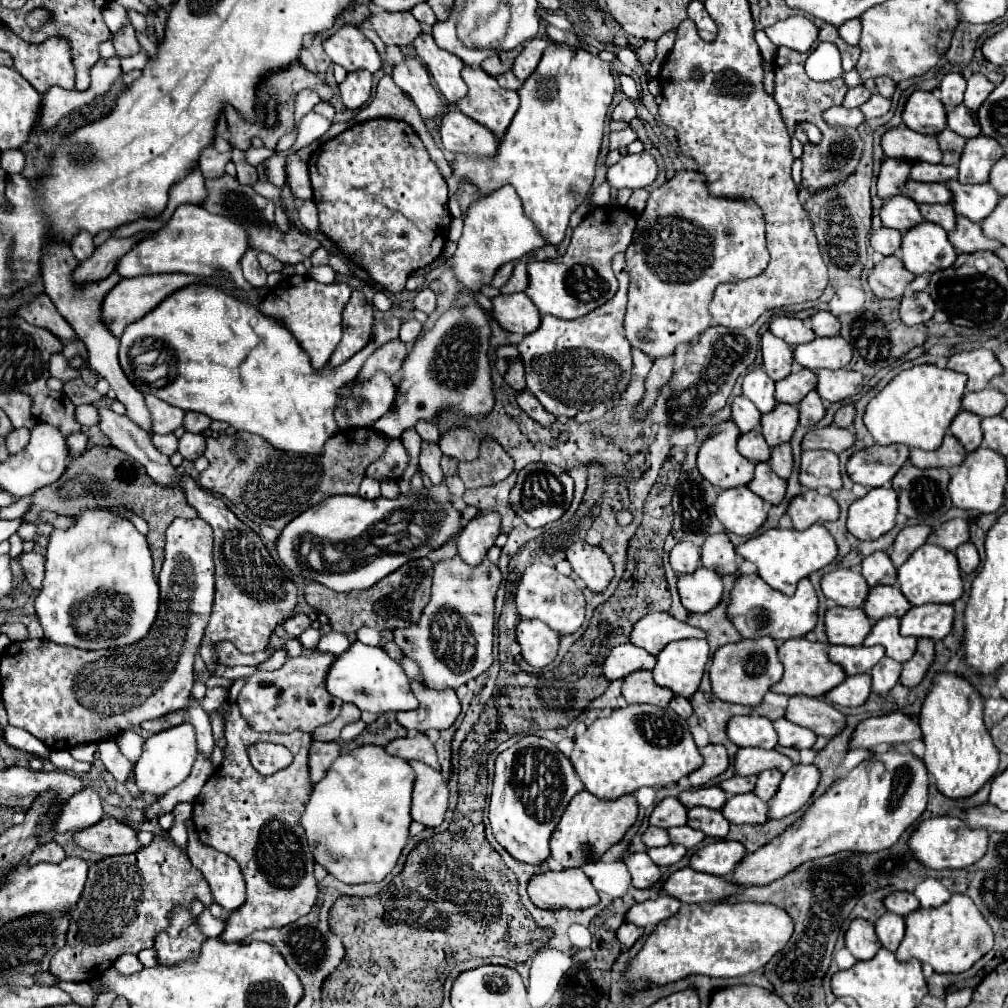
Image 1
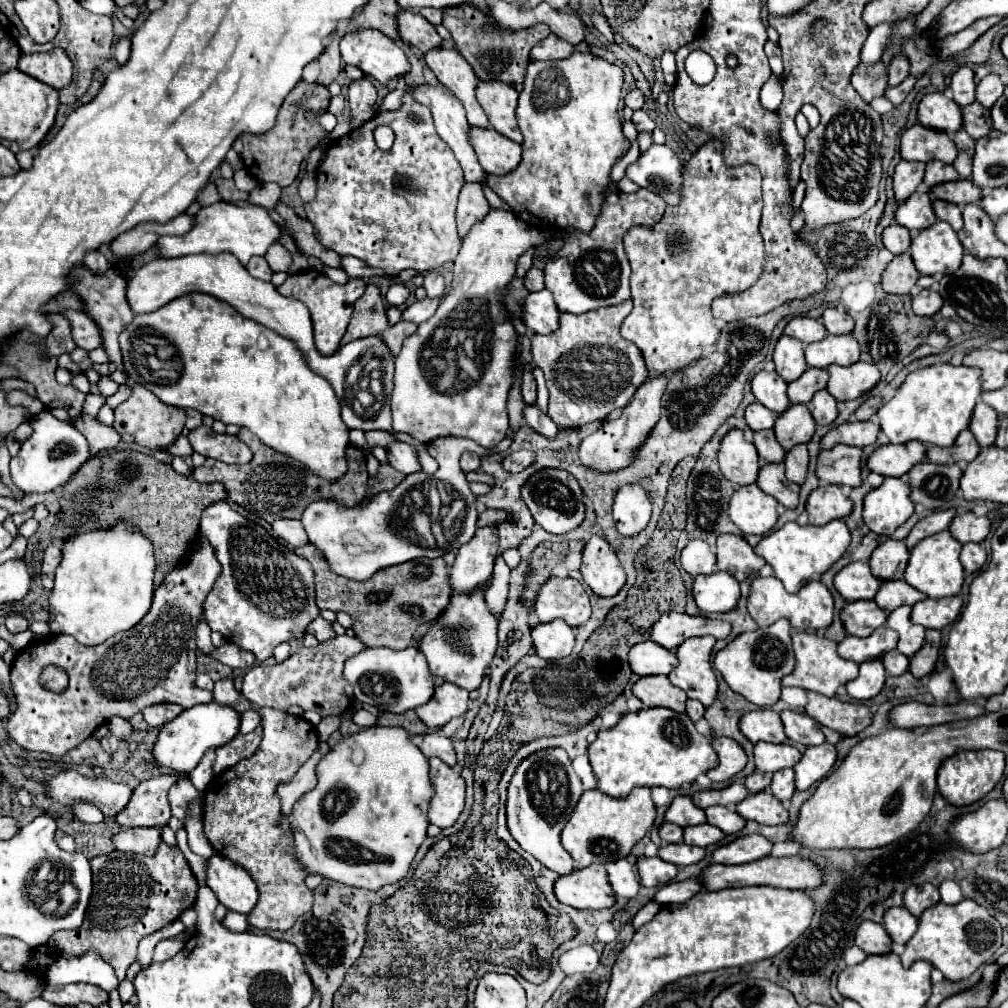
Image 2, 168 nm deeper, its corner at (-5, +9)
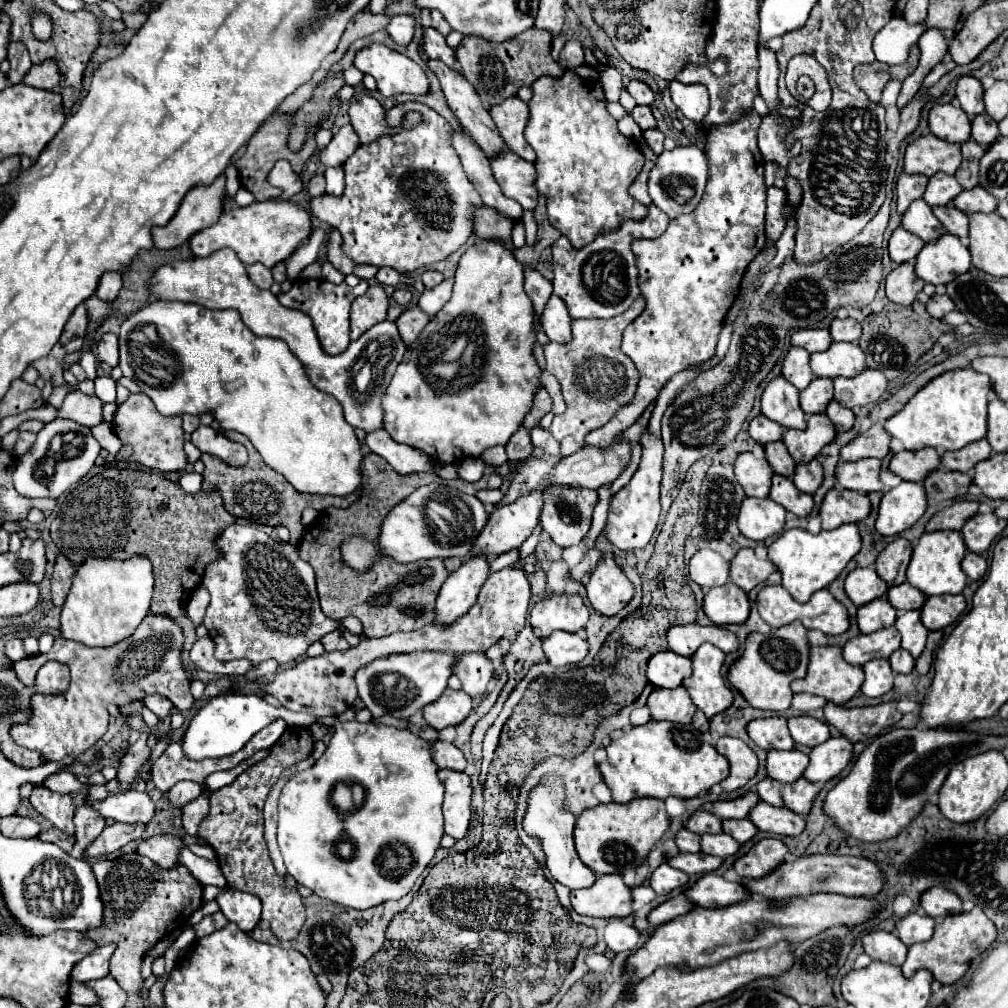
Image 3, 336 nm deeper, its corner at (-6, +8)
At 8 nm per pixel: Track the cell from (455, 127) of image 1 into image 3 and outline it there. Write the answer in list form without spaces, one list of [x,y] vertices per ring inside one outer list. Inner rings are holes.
[[[499,151],[495,157],[489,157],[491,171],[495,181],[501,185],[501,191],[515,199],[523,209],[535,209],[537,205],[537,191],[533,187],[535,181],[535,167],[531,161],[521,159],[513,151]]]

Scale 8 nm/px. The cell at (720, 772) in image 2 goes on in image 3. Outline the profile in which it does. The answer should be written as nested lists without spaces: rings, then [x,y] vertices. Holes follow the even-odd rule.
[[[721,737],[715,749],[729,761],[729,777],[719,783],[723,791],[743,787],[757,773],[757,755],[741,739]]]

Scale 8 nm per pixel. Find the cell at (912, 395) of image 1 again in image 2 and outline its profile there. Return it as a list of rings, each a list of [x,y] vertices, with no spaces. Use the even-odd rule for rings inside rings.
[[[938,364],[908,374],[898,394],[878,410],[882,432],[892,444],[920,440],[926,446],[952,446],[962,430],[970,426],[976,400],[982,394],[978,368]]]

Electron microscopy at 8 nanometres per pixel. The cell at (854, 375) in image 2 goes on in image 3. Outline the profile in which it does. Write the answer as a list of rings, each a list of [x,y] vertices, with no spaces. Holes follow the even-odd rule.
[[[863,369],[857,377],[835,377],[835,401],[843,407],[863,407],[879,401],[887,379],[879,369]]]

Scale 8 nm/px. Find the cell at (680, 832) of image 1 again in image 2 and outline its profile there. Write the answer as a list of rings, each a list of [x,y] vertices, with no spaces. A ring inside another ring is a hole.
[[[698,824],[698,826],[688,826],[684,828],[684,842],[692,844],[692,846],[712,846],[718,844],[720,840],[724,840],[724,832],[720,828],[714,828],[710,824]]]

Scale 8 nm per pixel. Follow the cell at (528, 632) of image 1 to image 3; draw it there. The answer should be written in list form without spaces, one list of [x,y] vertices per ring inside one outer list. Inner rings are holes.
[[[553,631],[549,637],[543,639],[545,657],[553,667],[577,665],[587,655],[587,649],[587,641],[581,639],[577,633]]]

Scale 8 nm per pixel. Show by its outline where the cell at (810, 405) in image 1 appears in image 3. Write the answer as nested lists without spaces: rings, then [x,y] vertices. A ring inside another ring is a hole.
[[[831,401],[831,403],[827,405],[825,415],[831,419],[831,423],[835,425],[835,429],[837,429],[839,433],[841,433],[841,431],[847,431],[847,429],[853,425],[853,421],[855,421],[853,411],[841,407],[837,401]]]

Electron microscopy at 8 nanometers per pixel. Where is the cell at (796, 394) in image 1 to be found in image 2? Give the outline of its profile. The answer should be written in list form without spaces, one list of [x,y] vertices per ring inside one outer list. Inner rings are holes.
[[[808,368],[798,380],[788,384],[788,396],[792,404],[808,404],[818,390],[828,384],[828,372],[820,368]]]

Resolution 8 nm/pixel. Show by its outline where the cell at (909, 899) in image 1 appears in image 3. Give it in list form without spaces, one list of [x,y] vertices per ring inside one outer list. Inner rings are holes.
[[[943,887],[927,889],[921,895],[919,905],[929,917],[943,917],[943,915],[961,913],[961,899]]]

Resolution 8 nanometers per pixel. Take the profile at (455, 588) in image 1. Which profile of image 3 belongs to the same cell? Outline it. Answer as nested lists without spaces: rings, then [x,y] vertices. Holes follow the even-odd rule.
[[[461,653],[457,655],[457,661],[451,671],[461,679],[463,691],[475,697],[487,691],[495,665],[485,653]]]

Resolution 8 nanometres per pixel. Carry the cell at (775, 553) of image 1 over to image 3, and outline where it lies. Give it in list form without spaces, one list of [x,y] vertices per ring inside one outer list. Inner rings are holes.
[[[855,523],[841,525],[833,531],[819,531],[817,535],[805,529],[789,529],[767,547],[767,559],[781,571],[781,585],[791,593],[791,597],[805,603],[815,591],[827,587],[859,553],[859,549],[861,537]]]

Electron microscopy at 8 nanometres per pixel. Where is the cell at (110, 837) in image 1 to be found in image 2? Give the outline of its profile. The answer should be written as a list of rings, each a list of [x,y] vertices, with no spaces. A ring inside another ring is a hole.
[[[122,828],[114,836],[116,850],[134,852],[134,854],[154,854],[162,842],[160,828]]]

